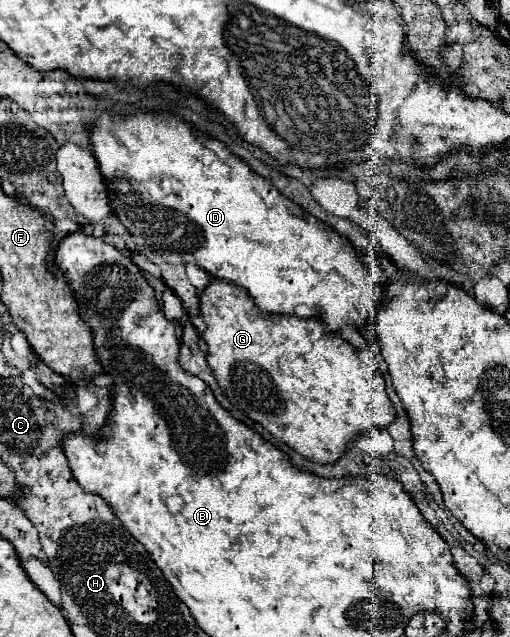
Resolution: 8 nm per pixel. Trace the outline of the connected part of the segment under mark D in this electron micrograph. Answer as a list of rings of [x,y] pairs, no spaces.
[[[102,114],[90,130],[90,142],[104,174],[112,208],[140,244],[178,254],[186,264],[196,264],[214,278],[246,288],[266,314],[320,318],[326,330],[334,334],[340,334],[344,326],[366,336],[372,332],[376,310],[388,284],[386,272],[378,266],[366,266],[356,258],[348,238],[282,196],[268,180],[254,174],[246,162],[226,150],[222,142],[196,136],[180,118],[152,114],[136,114],[132,118]]]

